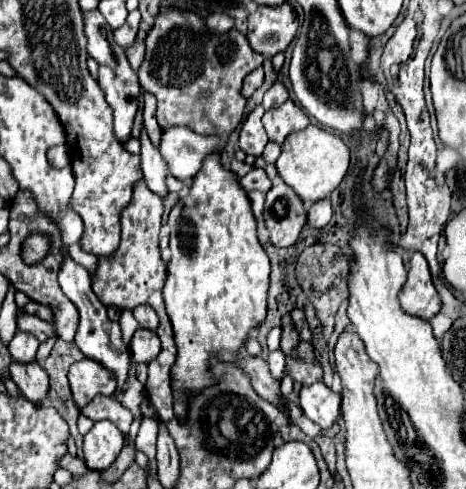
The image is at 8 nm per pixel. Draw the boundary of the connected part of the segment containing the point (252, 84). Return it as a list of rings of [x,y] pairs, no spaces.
[[[258,67],[258,69],[254,69],[250,75],[246,75],[244,87],[242,87],[242,95],[252,97],[252,93],[254,93],[262,83],[264,83],[264,69]]]

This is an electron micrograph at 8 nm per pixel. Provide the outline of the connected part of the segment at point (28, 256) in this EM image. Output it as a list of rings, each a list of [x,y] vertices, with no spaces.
[[[30,235],[26,239],[26,251],[22,253],[22,257],[26,259],[26,263],[38,263],[42,257],[46,257],[46,251],[48,251],[48,239],[44,235]]]

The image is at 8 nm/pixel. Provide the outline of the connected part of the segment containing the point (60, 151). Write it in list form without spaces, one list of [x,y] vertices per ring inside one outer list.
[[[64,145],[54,147],[54,149],[48,153],[48,157],[50,157],[50,163],[52,163],[54,167],[66,167],[66,165],[70,165],[70,157],[68,157],[68,151],[66,151]]]

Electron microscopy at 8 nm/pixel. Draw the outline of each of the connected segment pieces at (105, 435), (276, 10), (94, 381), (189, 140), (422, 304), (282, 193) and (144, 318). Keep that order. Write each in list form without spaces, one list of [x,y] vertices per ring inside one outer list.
[[[98,421],[84,435],[84,459],[92,471],[108,469],[124,447],[124,435],[110,421]]]
[[[290,3],[278,7],[258,7],[248,17],[248,43],[264,55],[274,57],[292,43],[298,31],[298,17]]]
[[[86,357],[70,367],[68,381],[78,409],[86,407],[96,395],[112,395],[116,389],[116,375]]]
[[[168,127],[166,131],[162,131],[158,145],[168,171],[182,183],[188,183],[198,173],[200,163],[206,155],[222,151],[222,147],[222,139],[198,135],[188,127]]]
[[[418,253],[412,255],[408,279],[398,297],[400,297],[400,305],[406,313],[422,317],[426,321],[440,311],[440,295],[436,293],[436,289],[432,285],[430,269],[422,255],[418,255]]]
[[[274,183],[266,193],[264,221],[274,247],[290,247],[296,243],[306,225],[306,209],[286,183]]]
[[[138,305],[132,313],[134,313],[136,321],[140,323],[140,327],[156,331],[156,327],[158,327],[158,315],[156,315],[156,311],[154,311],[152,307],[148,307],[148,305]]]

